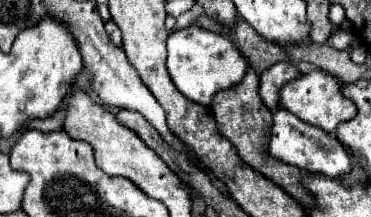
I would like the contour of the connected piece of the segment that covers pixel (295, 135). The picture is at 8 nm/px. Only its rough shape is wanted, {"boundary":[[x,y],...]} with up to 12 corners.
{"boundary":[[285,109],[269,153],[309,173],[341,177],[351,157],[333,133]]}

